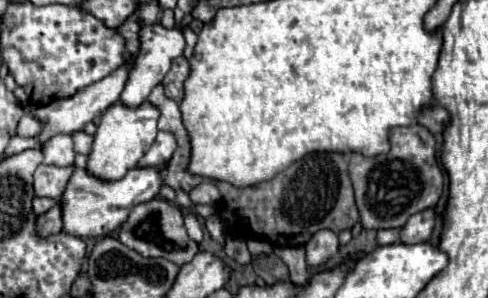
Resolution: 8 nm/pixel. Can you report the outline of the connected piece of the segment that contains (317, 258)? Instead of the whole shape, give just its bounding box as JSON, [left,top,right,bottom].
[306,230,338,266]

